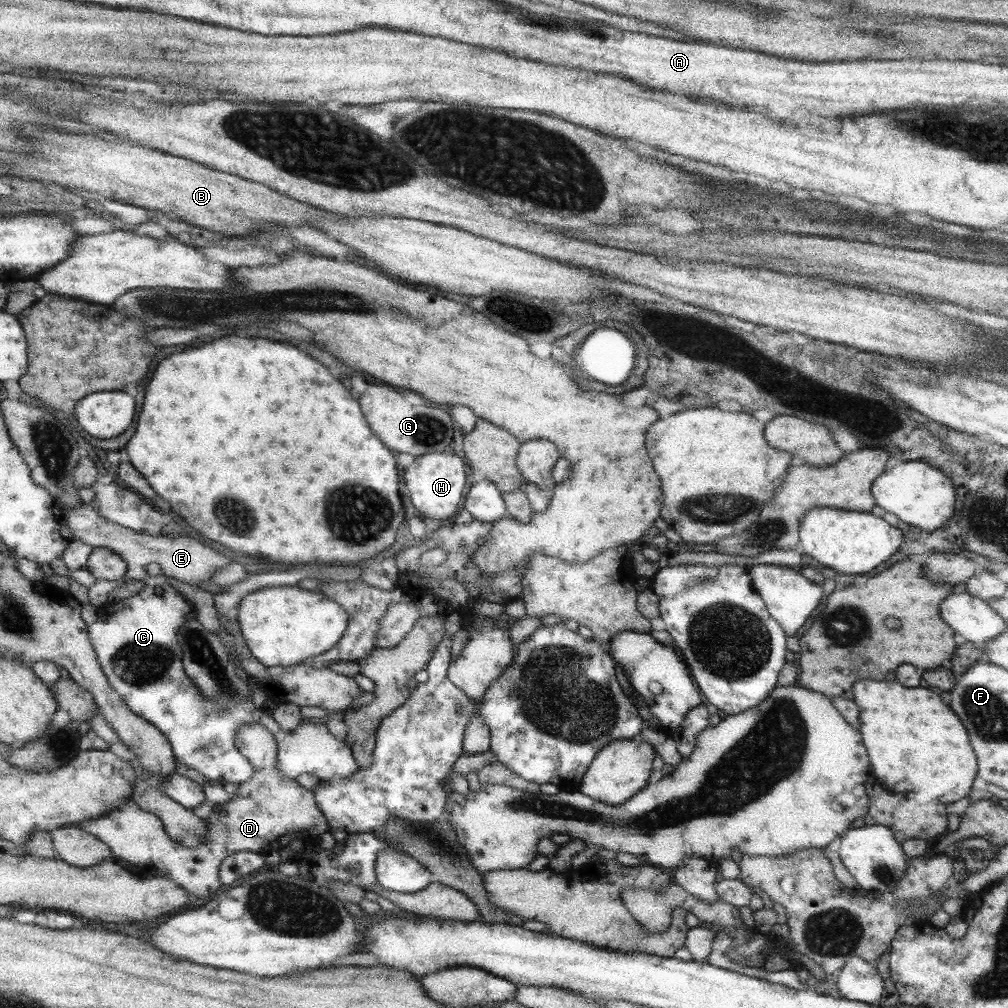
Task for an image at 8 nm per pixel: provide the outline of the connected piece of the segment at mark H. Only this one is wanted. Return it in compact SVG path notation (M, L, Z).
M434 452L416 457L414 464L404 474L406 486L410 490L412 506L420 511L424 519L444 520L457 514L462 502L462 492L466 486L466 464L456 453Z

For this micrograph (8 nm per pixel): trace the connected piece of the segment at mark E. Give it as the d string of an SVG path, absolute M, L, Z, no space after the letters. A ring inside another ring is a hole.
M84 503L76 509L66 509L65 518L70 520L69 526L77 541L95 547L110 548L120 553L128 561L128 574L121 582L143 579L146 576L144 571L146 565L150 562L157 562L161 566L162 574L169 579L198 586L201 582L208 582L216 569L232 563L234 560L234 558L228 558L225 554L196 542L194 538L186 538L186 536L178 536L177 538L152 537L146 533L136 532L132 528L110 521L96 508L92 508L92 503Z

